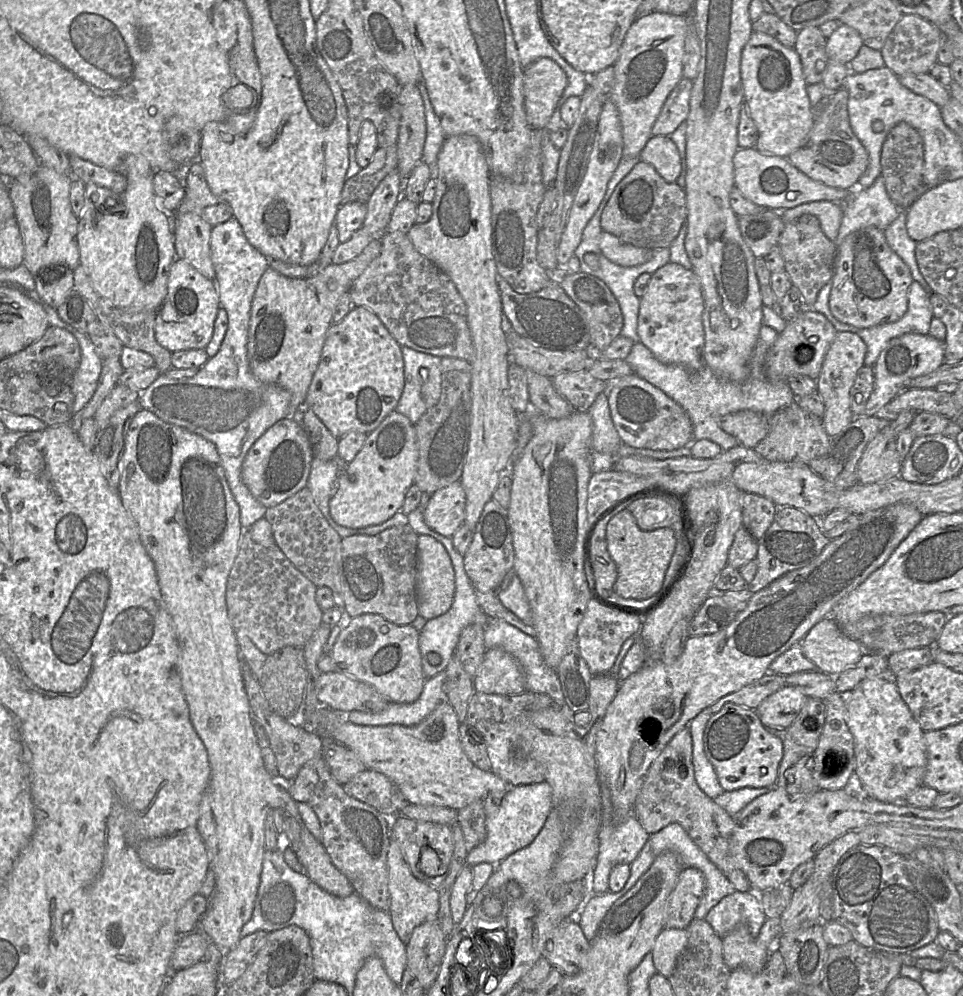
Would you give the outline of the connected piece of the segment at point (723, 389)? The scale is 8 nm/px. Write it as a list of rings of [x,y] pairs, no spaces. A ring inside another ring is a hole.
[[[762,325],[749,361],[750,374],[743,382],[721,378],[708,366],[699,371],[692,371],[681,365],[663,364],[640,342],[634,343],[624,361],[636,375],[660,389],[686,412],[693,426],[693,441],[707,439],[726,451],[740,444],[736,438],[720,428],[718,420],[721,416],[739,411],[753,411],[771,417],[778,410],[795,402],[787,380],[771,381],[765,373],[767,351],[775,343],[778,335],[773,328]]]

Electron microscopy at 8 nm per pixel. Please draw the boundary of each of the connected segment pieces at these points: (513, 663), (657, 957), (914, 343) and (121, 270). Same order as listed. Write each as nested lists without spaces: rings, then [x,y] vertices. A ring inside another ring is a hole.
[[[500,648],[485,651],[473,687],[474,691],[486,694],[519,695],[526,691],[519,662]]]
[[[664,928],[657,936],[652,949],[654,966],[658,973],[670,977],[680,955],[687,946],[686,929]]]
[[[907,333],[891,339],[873,366],[874,389],[859,417],[872,417],[891,402],[900,392],[907,390],[910,380],[935,371],[944,361],[945,343],[929,334]]]
[[[130,154],[124,159],[124,175],[127,188],[122,193],[85,184],[84,211],[78,220],[77,244],[80,264],[86,269],[97,293],[116,308],[131,311],[158,311],[167,295],[170,267],[175,258],[172,216],[158,204],[153,188],[154,170],[141,154]]]

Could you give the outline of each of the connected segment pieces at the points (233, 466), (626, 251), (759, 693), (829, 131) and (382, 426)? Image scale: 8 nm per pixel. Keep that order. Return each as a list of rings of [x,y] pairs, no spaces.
[[[234,216],[212,228],[210,250],[216,274],[214,282],[218,289],[220,305],[228,315],[228,328],[221,347],[217,354],[209,358],[195,376],[173,379],[166,374],[161,374],[147,389],[140,392],[138,401],[143,409],[153,412],[163,421],[186,428],[206,438],[216,446],[229,488],[240,509],[241,526],[245,530],[249,529],[257,520],[263,518],[267,508],[244,485],[241,478],[243,460],[251,446],[268,428],[280,419],[291,415],[290,393],[278,385],[259,381],[251,372],[247,356],[247,342],[252,300],[259,280],[268,267],[272,267],[287,277],[297,278],[314,276],[322,269],[320,269],[319,262],[302,266],[281,260],[269,260],[248,242],[242,226]]]
[[[601,231],[599,248],[609,261],[624,267],[638,266],[648,261],[652,250],[622,242],[615,235]]]
[[[767,672],[761,678],[742,687],[738,691],[720,698],[710,706],[710,710],[713,714],[717,713],[727,703],[733,703],[756,710],[766,697],[786,684],[786,676]]]
[[[844,86],[836,90],[823,111],[815,117],[805,144],[786,158],[809,178],[843,190],[857,187],[869,164],[868,152],[850,125],[848,98],[849,93]]]
[[[393,410],[370,433],[348,464],[341,464],[336,491],[329,502],[333,520],[352,529],[378,525],[401,511],[405,495],[414,483],[418,449],[414,424],[402,413]]]

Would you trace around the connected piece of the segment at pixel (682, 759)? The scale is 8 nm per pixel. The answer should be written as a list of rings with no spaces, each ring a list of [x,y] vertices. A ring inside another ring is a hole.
[[[687,726],[674,735],[652,762],[636,797],[632,814],[648,834],[656,833],[671,823],[679,823],[736,890],[751,891],[752,886],[747,875],[730,854],[734,819],[698,786],[694,776],[692,747],[691,731]]]

